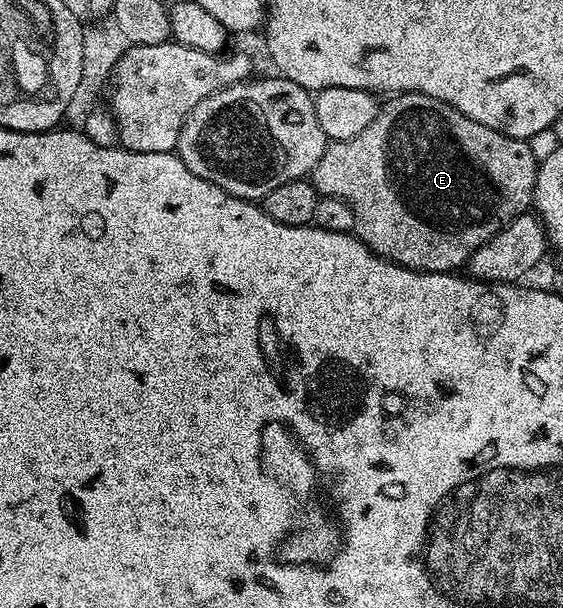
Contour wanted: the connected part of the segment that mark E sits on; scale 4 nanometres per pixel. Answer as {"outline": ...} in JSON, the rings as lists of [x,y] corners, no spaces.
{"outline":[[[403,92],[382,103],[379,114],[373,120],[373,124],[369,124],[369,128],[365,128],[365,132],[357,132],[357,136],[353,136],[353,140],[331,142],[325,148],[321,160],[317,160],[314,170],[309,175],[309,181],[322,197],[340,198],[353,208],[353,220],[355,221],[353,233],[378,258],[383,258],[387,262],[395,262],[410,270],[423,270],[426,274],[445,274],[458,271],[460,269],[458,266],[466,267],[470,263],[473,252],[477,252],[477,248],[481,248],[481,244],[485,244],[490,238],[497,236],[497,232],[504,230],[513,219],[528,213],[535,197],[535,181],[539,171],[537,154],[535,158],[531,146],[530,141],[510,138],[485,124],[477,124],[477,120],[469,120],[469,116],[465,116],[465,112],[457,112],[457,108],[453,108],[441,100],[418,92]]]}

